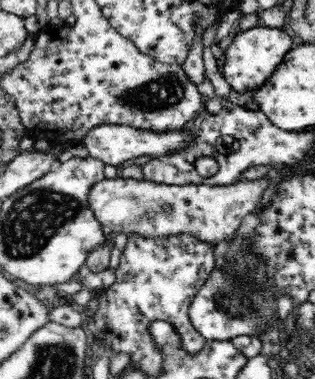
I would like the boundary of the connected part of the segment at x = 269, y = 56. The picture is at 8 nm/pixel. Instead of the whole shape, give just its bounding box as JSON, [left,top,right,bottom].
[222,22,293,93]

